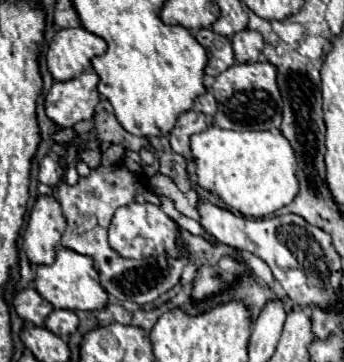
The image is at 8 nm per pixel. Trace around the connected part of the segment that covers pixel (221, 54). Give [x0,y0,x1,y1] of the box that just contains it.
[193,28,235,76]

